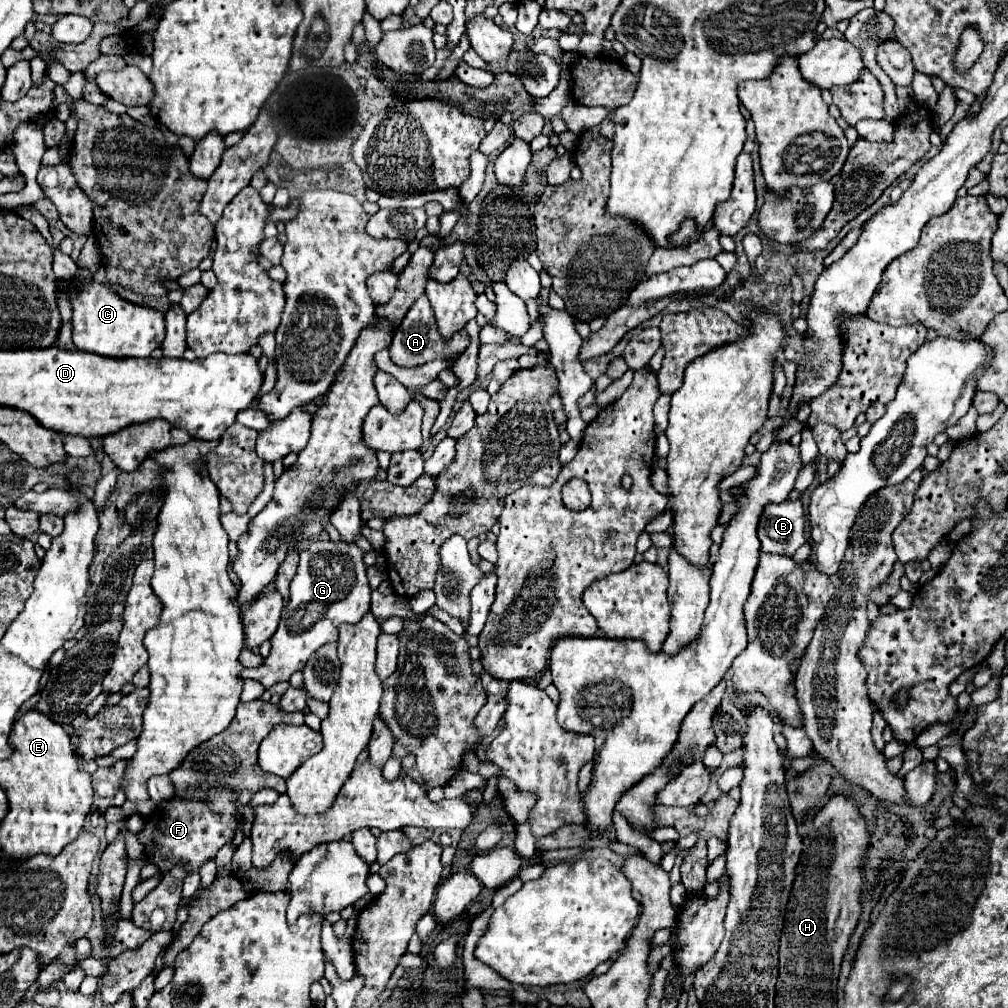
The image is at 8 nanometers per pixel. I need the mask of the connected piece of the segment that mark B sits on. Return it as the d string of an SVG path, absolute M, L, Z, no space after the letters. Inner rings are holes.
M797 498L779 504L765 504L757 534L763 552L793 556L795 550L807 542L803 502Z

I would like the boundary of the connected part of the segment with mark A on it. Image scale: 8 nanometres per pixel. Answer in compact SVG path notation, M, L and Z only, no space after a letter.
M421 296L411 308L409 312L405 314L403 322L397 326L395 334L393 334L393 346L389 348L391 352L391 360L397 364L397 366L403 366L403 368L413 368L413 366L421 366L421 364L427 364L431 360L451 360L451 358L459 358L467 346L469 346L471 338L465 330L459 330L455 332L449 340L441 338L439 330L437 330L437 322L435 322L435 312L429 304L429 300L425 296Z

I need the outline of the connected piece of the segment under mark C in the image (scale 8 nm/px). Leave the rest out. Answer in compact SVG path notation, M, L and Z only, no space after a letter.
M65 280L63 294L67 294L71 302L71 324L73 324L73 344L77 350L115 356L115 358L147 358L153 354L153 350L161 348L165 340L165 314L151 308L151 306L139 306L133 302L123 300L111 286L89 280Z

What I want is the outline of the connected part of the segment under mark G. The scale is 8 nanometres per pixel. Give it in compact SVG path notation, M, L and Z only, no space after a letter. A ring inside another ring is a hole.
M313 540L311 544L307 544L301 552L299 552L299 568L297 574L291 582L291 596L289 596L289 606L283 610L281 614L281 622L277 632L271 638L271 652L269 656L263 660L263 664L259 668L243 668L241 678L253 678L257 682L261 682L265 688L277 684L277 682L285 682L289 680L289 676L297 670L303 670L307 660L325 644L337 642L339 632L337 626L347 622L347 620L361 620L361 616L369 610L369 598L371 598L371 588L365 576L365 566L363 566L363 552L357 544L333 544L331 540Z

